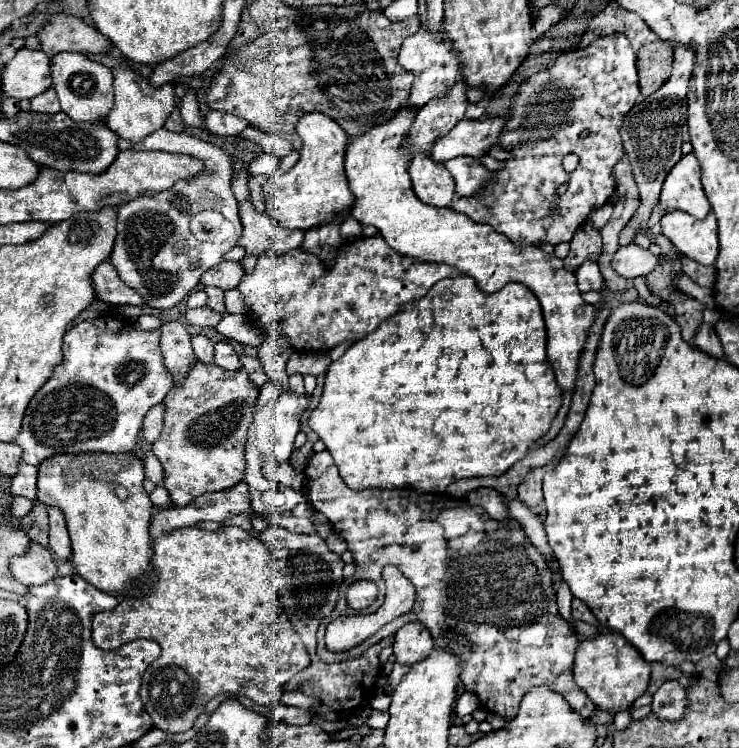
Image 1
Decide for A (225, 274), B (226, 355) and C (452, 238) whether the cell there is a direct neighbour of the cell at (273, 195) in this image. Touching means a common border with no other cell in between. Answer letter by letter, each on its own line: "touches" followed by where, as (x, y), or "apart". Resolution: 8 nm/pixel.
A: apart
B: apart
C: touches (347, 178)

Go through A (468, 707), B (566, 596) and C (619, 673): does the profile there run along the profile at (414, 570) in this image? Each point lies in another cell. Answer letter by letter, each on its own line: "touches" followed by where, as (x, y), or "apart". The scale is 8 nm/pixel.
A: touches (475, 695)
B: touches (559, 612)
C: touches (576, 683)

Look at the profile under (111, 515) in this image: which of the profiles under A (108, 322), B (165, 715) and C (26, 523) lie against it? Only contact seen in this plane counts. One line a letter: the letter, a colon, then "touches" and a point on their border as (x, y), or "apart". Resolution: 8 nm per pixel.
A: touches (82, 453)
B: touches (153, 555)
C: touches (42, 503)

